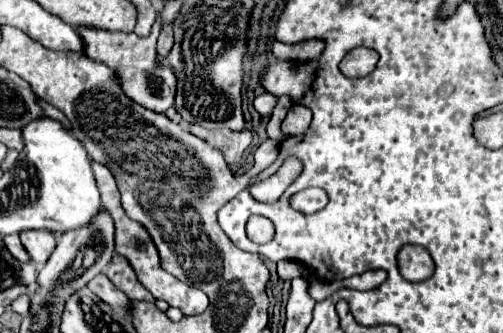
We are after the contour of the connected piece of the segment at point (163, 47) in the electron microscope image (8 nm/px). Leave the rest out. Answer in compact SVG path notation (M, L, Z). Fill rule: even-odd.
M162 25L160 37L158 37L158 53L166 57L166 55L168 55L168 51L172 49L172 43L174 43L174 37L172 37L172 27L170 27L170 25Z

